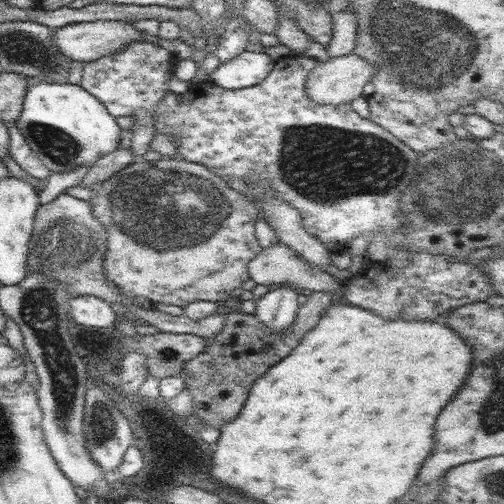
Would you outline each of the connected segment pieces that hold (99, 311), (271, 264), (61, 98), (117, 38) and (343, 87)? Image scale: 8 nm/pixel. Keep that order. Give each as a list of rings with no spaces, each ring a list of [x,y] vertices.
[[[92,295],[72,297],[69,302],[70,316],[78,324],[104,328],[116,322],[116,312],[110,303]]]
[[[280,242],[268,246],[268,248],[261,248],[258,254],[250,261],[248,272],[250,279],[254,280],[254,282],[271,288],[280,286],[282,283],[292,283],[292,285],[298,286],[304,294],[313,291],[334,292],[338,296],[343,290],[342,282],[338,281],[336,277],[333,277],[328,271],[312,268],[304,258],[300,258],[298,252],[294,252],[292,248],[288,248],[286,244],[280,244]]]
[[[69,83],[30,84],[22,113],[15,123],[28,147],[51,172],[66,172],[80,165],[94,166],[100,157],[118,150],[120,138],[126,134],[100,100],[79,85]]]
[[[94,20],[94,22],[73,22],[62,28],[52,30],[54,46],[60,48],[64,56],[82,62],[94,61],[106,55],[118,53],[126,45],[134,41],[143,40],[142,31],[134,27],[130,22],[122,20]]]
[[[353,52],[348,55],[342,55],[331,58],[326,61],[318,61],[316,67],[312,69],[307,77],[305,84],[305,96],[318,105],[338,105],[350,103],[361,96],[364,86],[370,81],[378,68],[364,60],[362,56],[356,56]]]

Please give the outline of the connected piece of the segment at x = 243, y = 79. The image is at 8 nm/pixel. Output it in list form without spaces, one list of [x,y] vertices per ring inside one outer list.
[[[244,51],[220,63],[208,82],[224,89],[242,89],[263,82],[274,68],[275,61],[264,52]]]

